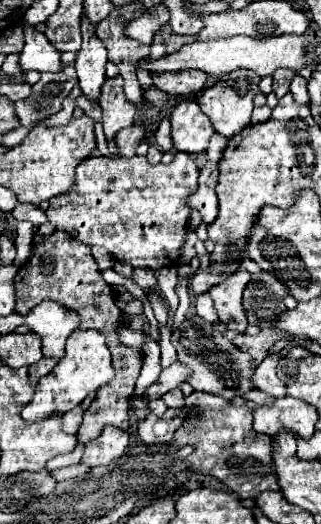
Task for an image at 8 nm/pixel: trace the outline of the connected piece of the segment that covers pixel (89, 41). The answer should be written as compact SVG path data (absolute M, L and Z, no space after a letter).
M82 18L82 48L78 52L78 58L74 62L76 74L78 74L78 84L82 88L82 94L88 100L98 100L100 96L100 86L104 84L106 78L106 48L104 44L96 38L94 24Z

